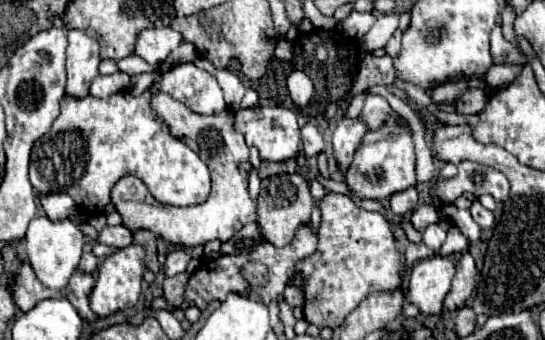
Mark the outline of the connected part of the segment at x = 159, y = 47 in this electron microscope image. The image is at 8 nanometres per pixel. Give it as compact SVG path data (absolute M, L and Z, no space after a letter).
M146 28L140 32L136 42L136 54L148 64L164 62L180 44L184 42L182 34L172 28Z

